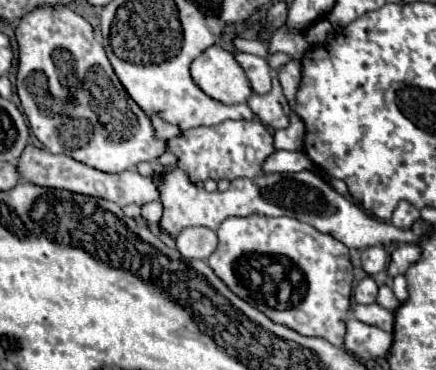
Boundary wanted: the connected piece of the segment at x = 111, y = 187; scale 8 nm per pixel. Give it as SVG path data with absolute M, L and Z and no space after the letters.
M27 145L25 151L21 153L19 163L17 163L17 173L25 181L29 181L33 185L51 187L51 189L67 189L71 193L101 197L101 199L107 199L107 201L117 203L119 207L125 207L129 203L143 205L143 203L149 203L149 201L159 199L159 183L161 181L143 177L135 169L121 171L121 173L103 173L99 169L93 169L93 167L89 167L85 163L75 161L73 157L53 155L47 149L41 149L41 147L35 147L35 145Z

